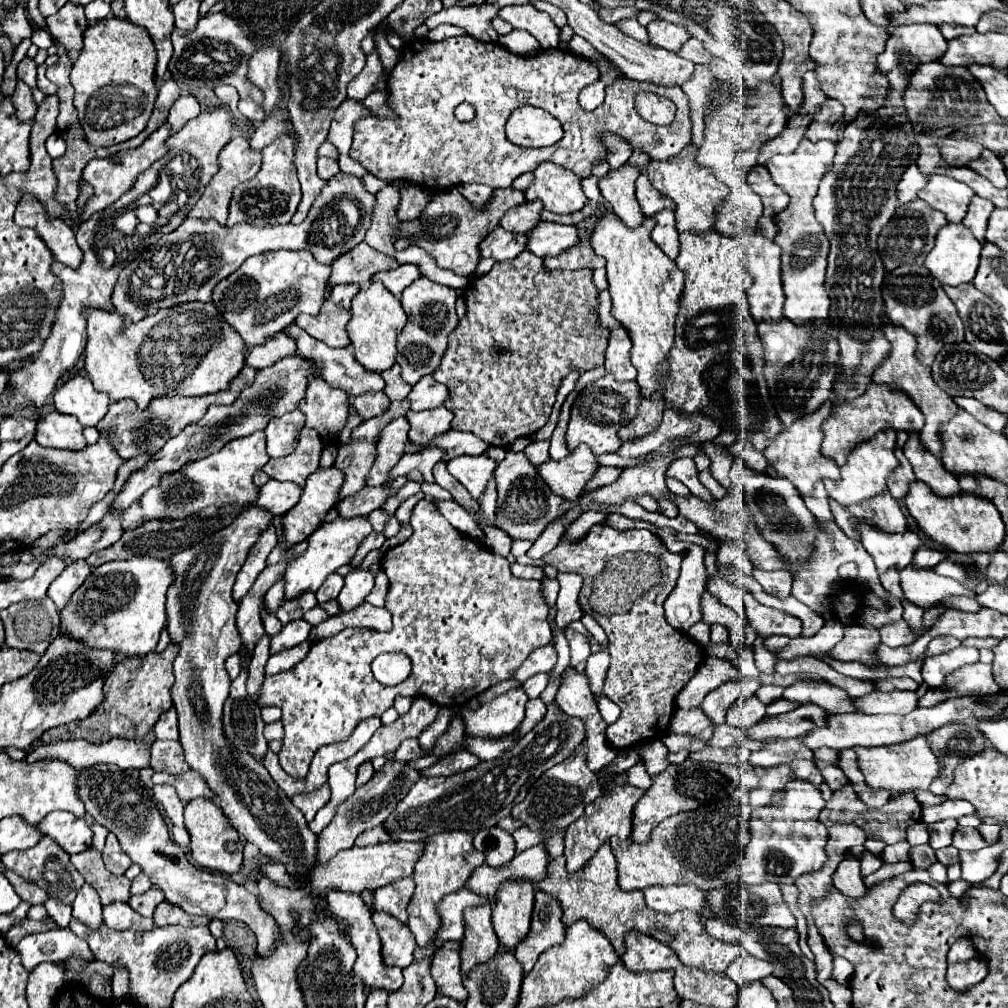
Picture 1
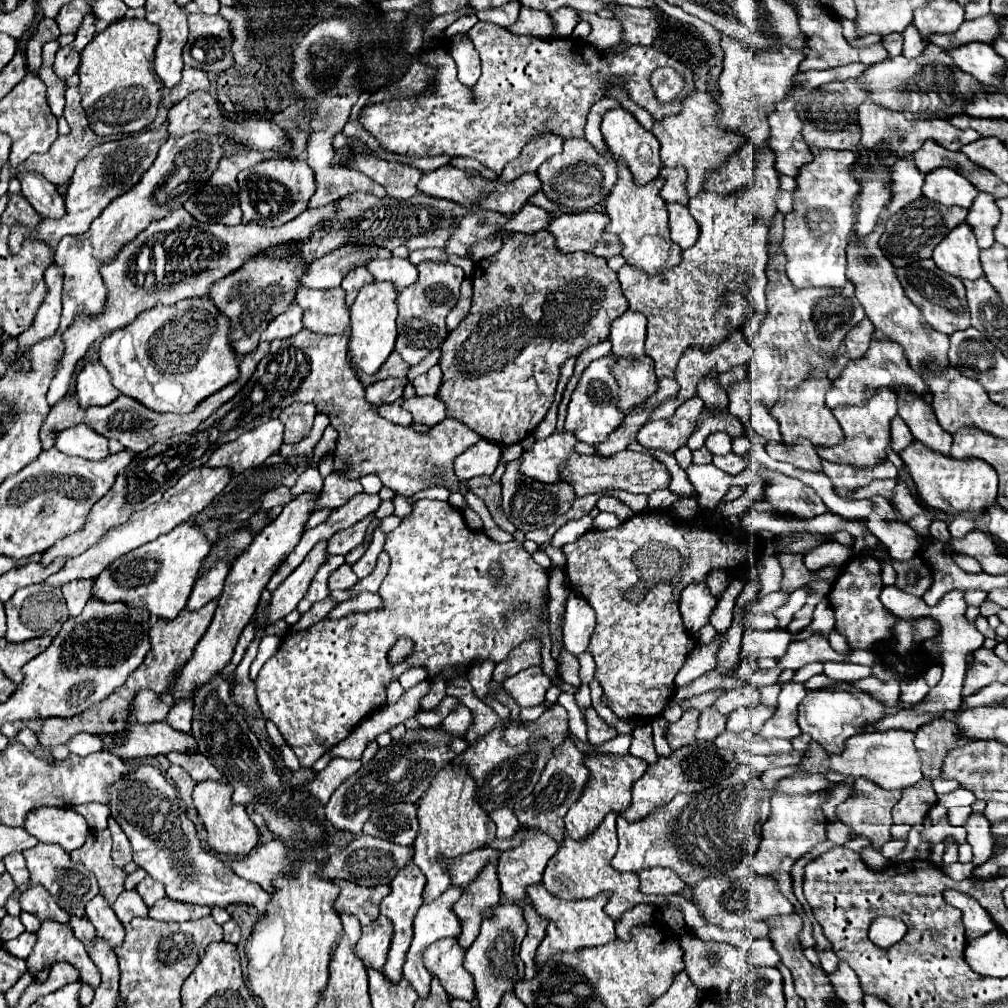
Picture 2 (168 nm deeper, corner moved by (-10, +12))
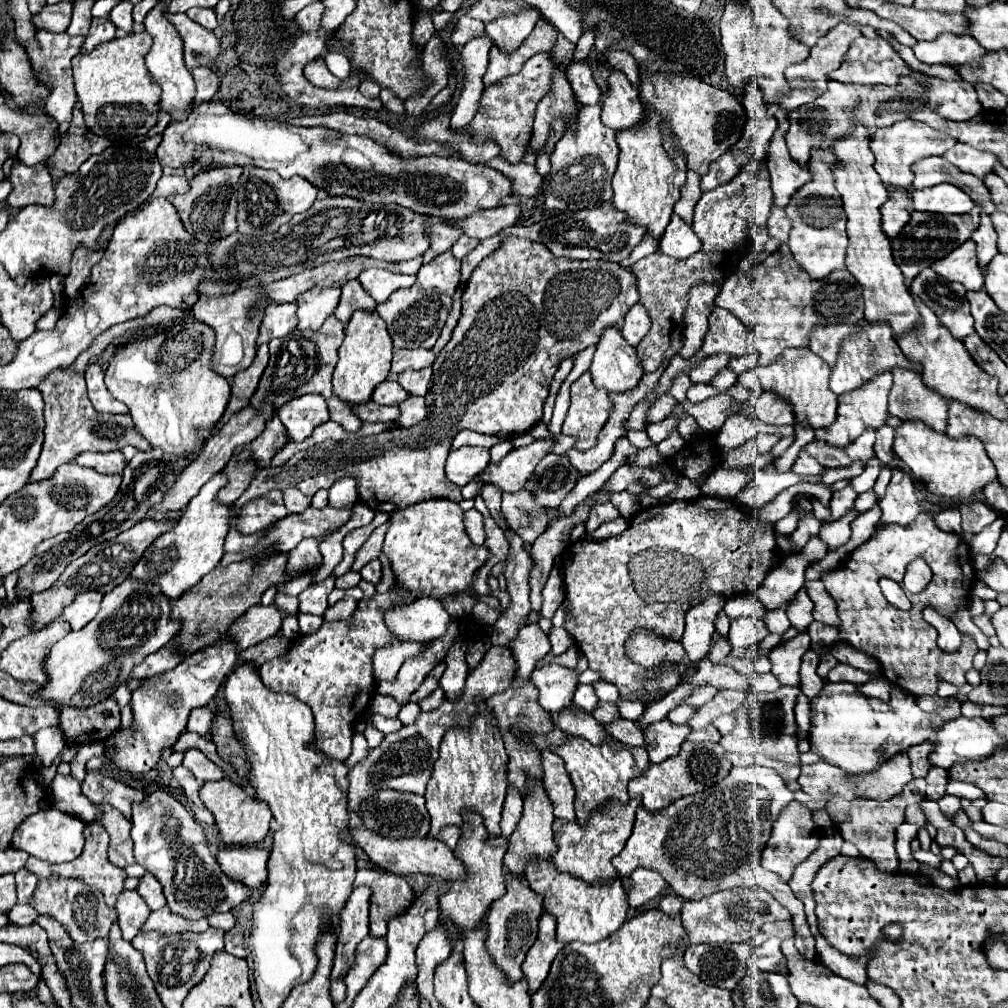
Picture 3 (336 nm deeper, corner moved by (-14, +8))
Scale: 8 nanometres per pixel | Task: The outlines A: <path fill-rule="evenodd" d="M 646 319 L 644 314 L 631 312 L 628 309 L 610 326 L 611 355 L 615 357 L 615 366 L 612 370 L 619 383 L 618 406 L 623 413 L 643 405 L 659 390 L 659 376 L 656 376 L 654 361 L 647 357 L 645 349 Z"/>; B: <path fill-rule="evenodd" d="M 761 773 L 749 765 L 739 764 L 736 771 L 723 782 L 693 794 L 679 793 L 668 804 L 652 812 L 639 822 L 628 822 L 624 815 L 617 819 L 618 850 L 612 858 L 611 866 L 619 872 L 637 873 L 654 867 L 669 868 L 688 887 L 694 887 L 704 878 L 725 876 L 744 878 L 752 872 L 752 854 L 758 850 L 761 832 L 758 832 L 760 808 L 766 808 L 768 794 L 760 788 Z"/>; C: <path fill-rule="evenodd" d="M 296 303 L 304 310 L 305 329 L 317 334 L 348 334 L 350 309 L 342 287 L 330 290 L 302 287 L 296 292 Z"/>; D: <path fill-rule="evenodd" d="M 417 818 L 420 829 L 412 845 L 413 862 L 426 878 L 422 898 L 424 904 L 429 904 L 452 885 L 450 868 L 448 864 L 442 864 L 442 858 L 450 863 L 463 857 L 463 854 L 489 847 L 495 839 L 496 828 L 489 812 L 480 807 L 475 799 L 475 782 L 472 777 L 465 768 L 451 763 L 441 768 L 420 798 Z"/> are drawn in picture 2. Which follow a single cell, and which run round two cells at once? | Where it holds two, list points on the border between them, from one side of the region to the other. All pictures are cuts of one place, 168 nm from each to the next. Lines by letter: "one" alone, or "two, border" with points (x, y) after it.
A: two, border (646, 357), (643, 356), (639, 359), (615, 358)
B: one
C: one
D: one

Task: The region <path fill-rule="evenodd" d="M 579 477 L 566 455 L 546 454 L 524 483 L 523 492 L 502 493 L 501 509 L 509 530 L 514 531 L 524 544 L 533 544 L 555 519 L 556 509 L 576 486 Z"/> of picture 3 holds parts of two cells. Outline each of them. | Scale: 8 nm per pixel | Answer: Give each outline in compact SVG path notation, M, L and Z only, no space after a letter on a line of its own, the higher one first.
M549 453L541 458L533 474L529 475L523 492L529 493L540 508L558 509L579 477L566 455Z
M527 492L502 493L501 509L509 530L514 531L524 541L524 544L533 544L548 529L556 516L556 509L540 508Z

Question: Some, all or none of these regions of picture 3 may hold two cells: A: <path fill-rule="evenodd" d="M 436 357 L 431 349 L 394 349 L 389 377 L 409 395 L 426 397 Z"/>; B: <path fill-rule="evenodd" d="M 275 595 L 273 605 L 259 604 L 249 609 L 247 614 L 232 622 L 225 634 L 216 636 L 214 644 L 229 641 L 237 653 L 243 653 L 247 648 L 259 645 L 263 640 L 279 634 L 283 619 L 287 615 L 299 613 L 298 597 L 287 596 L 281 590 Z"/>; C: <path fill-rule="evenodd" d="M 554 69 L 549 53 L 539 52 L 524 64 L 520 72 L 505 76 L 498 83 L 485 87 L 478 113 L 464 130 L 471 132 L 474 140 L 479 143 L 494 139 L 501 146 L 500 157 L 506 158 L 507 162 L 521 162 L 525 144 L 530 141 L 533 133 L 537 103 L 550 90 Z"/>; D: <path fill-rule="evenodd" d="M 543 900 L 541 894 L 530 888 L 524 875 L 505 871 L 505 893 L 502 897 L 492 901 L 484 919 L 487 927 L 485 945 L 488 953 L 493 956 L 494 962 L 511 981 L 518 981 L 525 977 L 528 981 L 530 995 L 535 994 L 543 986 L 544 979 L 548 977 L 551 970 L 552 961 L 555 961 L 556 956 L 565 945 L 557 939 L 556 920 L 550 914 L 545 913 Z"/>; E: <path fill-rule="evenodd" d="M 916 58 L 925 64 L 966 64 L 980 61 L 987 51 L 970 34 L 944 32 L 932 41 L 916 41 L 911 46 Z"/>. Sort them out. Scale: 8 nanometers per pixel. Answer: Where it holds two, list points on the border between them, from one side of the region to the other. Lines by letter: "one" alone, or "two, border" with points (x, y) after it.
A: two, border (431, 367), (427, 366), (419, 369), (406, 368), (395, 378)
B: one
C: one
D: two, border (544, 913), (539, 917), (535, 939), (527, 950), (521, 964), (521, 972), (524, 976)
E: one

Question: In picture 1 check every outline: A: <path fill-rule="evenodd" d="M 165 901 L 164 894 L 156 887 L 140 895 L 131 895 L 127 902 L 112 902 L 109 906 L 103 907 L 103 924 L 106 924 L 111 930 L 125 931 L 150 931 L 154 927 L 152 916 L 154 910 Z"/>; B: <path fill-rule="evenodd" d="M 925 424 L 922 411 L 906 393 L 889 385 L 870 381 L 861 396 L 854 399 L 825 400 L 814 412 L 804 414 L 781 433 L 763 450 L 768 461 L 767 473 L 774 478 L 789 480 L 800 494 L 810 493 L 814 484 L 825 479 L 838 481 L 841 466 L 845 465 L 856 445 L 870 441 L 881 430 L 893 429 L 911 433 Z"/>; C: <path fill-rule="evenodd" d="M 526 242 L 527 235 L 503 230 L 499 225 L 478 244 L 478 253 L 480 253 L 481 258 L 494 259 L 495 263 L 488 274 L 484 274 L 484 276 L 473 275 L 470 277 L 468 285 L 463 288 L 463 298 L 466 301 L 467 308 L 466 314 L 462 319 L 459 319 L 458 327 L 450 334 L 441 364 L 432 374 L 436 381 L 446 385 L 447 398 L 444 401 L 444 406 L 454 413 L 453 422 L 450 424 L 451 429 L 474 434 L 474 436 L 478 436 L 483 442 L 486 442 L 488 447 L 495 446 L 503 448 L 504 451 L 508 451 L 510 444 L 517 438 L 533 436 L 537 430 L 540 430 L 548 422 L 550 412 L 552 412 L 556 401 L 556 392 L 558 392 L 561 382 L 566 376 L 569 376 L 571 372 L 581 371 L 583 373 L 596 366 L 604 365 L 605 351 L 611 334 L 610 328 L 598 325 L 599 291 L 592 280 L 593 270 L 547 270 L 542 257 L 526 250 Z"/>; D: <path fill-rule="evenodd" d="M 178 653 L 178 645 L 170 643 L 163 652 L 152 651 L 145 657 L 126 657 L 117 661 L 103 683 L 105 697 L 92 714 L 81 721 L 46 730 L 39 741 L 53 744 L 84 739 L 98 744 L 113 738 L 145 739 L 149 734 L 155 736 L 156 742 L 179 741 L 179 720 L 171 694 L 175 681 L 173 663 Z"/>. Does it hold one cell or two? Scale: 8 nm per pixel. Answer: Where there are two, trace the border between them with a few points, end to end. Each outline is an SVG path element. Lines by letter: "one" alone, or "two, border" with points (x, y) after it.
A: two, border (126, 903), (142, 916), (150, 917)
B: two, border (833, 400), (829, 414), (820, 426), (820, 452), (832, 458), (840, 467)
C: two, border (525, 250), (513, 258), (495, 261)
D: two, border (172, 707), (166, 709), (157, 718), (153, 723), (150, 733)

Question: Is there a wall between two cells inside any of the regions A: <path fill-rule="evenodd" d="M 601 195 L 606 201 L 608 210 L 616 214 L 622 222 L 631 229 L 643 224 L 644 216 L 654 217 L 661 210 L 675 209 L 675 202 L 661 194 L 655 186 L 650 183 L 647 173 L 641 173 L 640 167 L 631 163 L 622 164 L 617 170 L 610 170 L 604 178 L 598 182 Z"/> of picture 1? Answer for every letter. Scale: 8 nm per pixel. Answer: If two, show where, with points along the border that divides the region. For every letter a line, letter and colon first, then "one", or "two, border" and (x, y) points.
A: two, border (641, 173), (636, 178), (634, 192), (644, 215)

